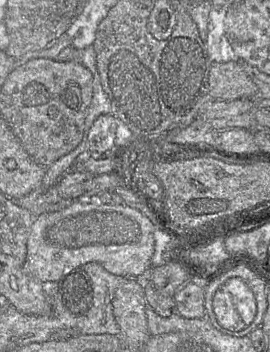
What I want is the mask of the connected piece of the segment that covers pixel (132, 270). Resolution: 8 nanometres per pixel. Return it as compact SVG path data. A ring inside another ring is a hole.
M74 200L64 209L35 216L27 240L25 272L41 283L58 282L64 274L83 265L96 262L109 273L133 278L149 272L154 255L155 225L140 211L123 205L92 203L97 201Z

